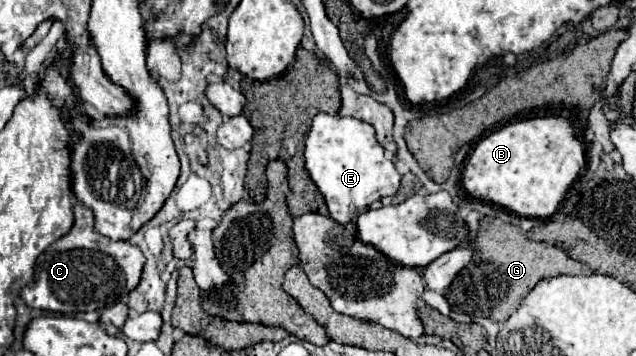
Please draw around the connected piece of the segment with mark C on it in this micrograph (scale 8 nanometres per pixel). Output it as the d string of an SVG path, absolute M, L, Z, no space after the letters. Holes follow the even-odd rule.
M75 205L75 225L73 229L49 245L37 259L35 283L29 283L21 297L33 309L55 311L55 313L79 313L103 309L109 303L119 301L123 295L131 293L143 273L145 255L139 247L129 241L113 241L93 227L93 213L85 205ZM105 255L105 261L103 261Z

